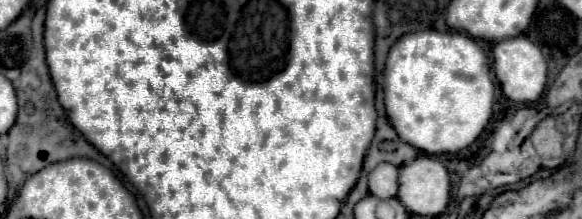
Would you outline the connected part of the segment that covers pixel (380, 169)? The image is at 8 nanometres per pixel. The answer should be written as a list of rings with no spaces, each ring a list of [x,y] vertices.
[[[381,163],[369,173],[369,193],[381,199],[397,197],[397,173],[399,169],[391,163]]]

